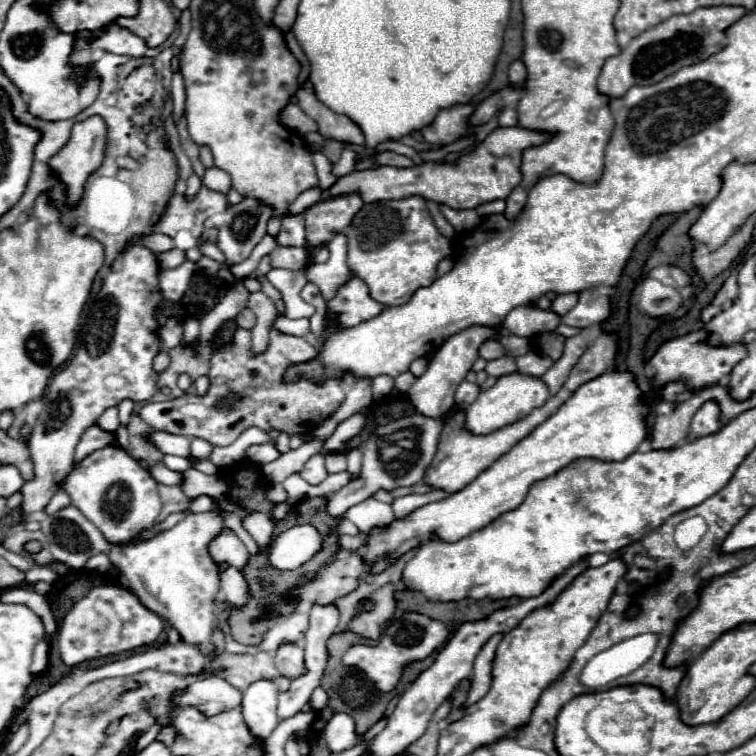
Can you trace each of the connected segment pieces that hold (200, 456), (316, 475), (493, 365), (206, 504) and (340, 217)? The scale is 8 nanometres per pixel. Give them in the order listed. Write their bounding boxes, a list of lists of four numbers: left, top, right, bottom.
[[189,438,213,460],[299,454,327,484],[485,355,517,378],[189,496,213,512],[305,192,363,246]]

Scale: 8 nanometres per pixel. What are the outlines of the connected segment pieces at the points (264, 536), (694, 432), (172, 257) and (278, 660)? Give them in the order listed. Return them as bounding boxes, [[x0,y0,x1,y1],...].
[[243,512,274,551],[691,402,721,438],[157,248,185,268],[275,642,305,678]]

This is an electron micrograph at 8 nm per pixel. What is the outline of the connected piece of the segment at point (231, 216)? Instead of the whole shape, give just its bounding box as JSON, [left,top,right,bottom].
[217,196,273,264]

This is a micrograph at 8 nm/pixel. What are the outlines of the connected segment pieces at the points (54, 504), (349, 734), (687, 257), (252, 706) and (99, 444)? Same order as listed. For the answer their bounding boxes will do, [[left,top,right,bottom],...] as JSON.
[[45,478,69,514],[323,714,385,752],[645,208,701,286],[241,680,279,742],[73,424,115,466]]

